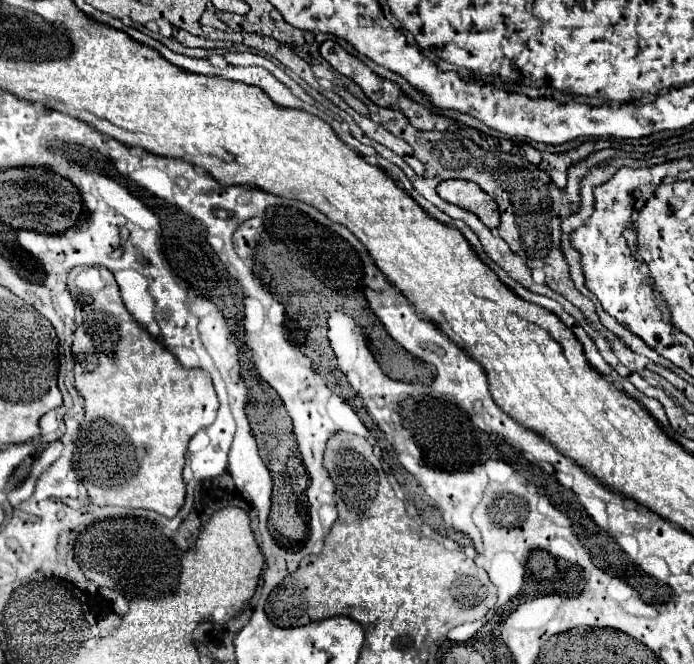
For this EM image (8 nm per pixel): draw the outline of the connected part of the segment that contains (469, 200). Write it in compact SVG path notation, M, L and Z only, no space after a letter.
M445 180L437 186L437 194L459 206L459 208L465 208L473 214L479 216L479 220L495 230L499 226L499 208L497 208L497 202L485 194L475 182L467 182L467 180Z

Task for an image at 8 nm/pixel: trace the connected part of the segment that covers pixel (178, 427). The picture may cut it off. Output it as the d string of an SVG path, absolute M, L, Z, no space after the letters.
M101 266L73 268L67 278L67 288L77 306L77 330L71 346L75 358L75 388L85 400L85 424L73 454L75 474L95 506L147 508L173 518L185 498L181 470L185 466L187 444L199 430L215 420L219 408L211 376L199 368L183 368L163 344L131 320L109 270Z

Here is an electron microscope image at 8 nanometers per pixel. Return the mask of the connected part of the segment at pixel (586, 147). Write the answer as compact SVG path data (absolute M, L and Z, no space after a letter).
M583 142L579 148L573 148L573 150L561 152L561 154L539 152L535 148L527 148L527 160L533 162L535 166L539 166L541 170L545 170L559 188L565 188L565 182L567 182L565 170L569 168L569 164L579 162L581 158L589 156L593 150L595 150L593 142Z

